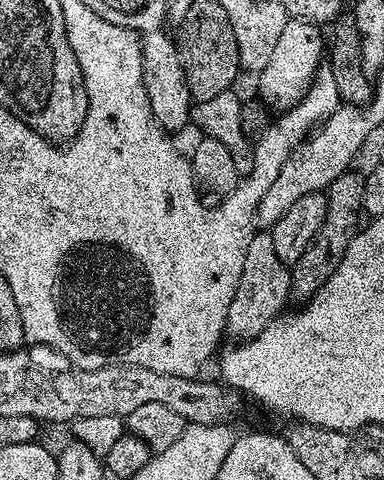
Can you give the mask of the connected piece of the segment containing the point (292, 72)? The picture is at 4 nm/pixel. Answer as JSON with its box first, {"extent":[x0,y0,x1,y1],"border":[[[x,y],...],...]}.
{"extent":[258,19,326,110],"border":[[[287,19],[271,61],[258,74],[258,94],[264,104],[272,108],[274,106],[277,110],[285,110],[301,100],[324,58],[326,42],[325,39],[322,40],[321,32],[323,31],[310,21]]]}

